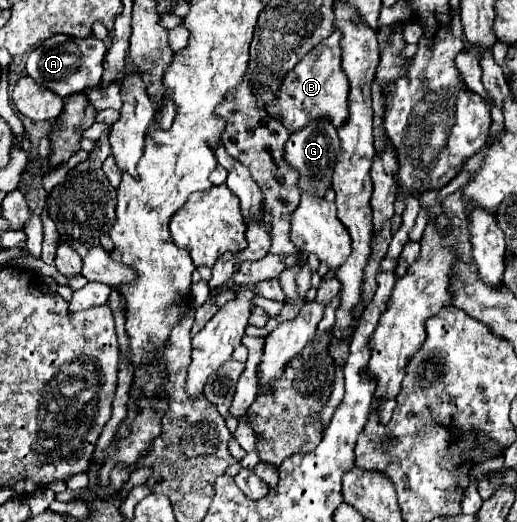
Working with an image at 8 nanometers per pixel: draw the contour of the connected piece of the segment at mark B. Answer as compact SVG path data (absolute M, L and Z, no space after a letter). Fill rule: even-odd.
M338 29L332 33L332 37L320 41L314 49L310 49L304 59L286 73L276 89L274 103L268 103L264 107L266 113L278 119L290 133L304 129L314 119L328 119L336 129L348 121L348 79L342 71Z

